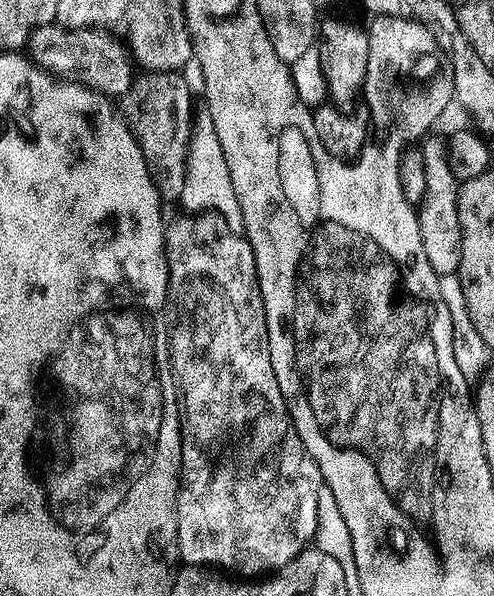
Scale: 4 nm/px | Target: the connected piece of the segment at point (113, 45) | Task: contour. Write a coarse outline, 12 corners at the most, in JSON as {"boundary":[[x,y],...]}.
{"boundary":[[53,25],[30,35],[30,61],[103,96],[132,85],[127,47]]}

